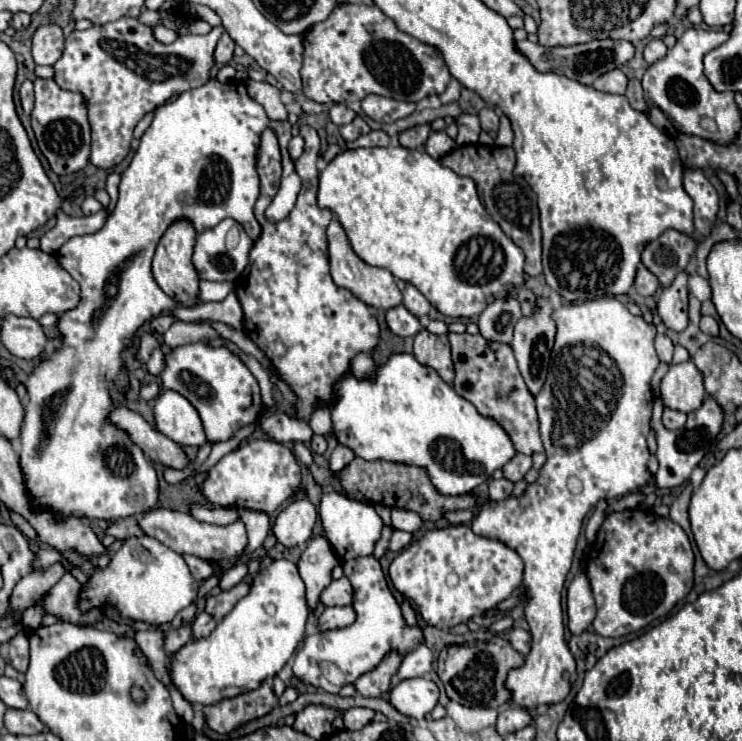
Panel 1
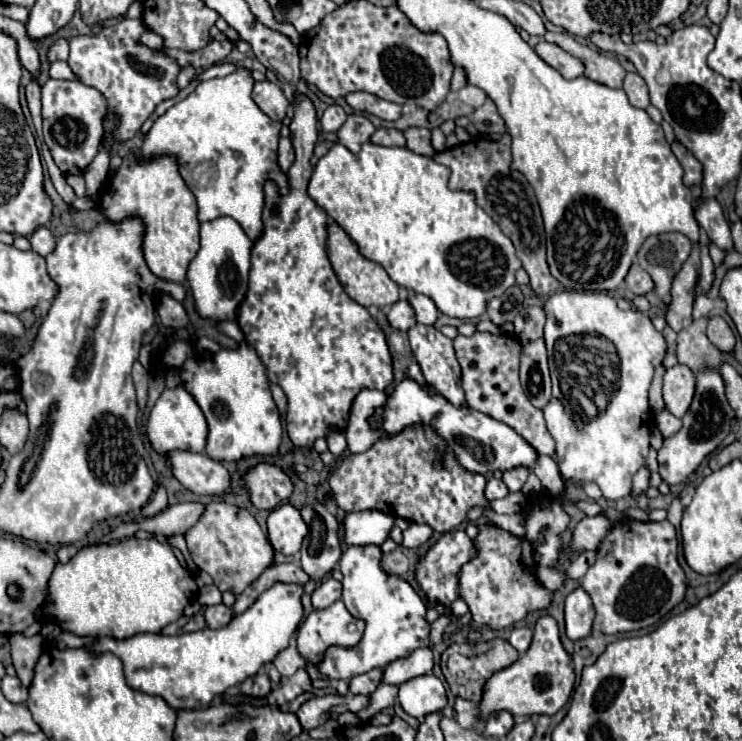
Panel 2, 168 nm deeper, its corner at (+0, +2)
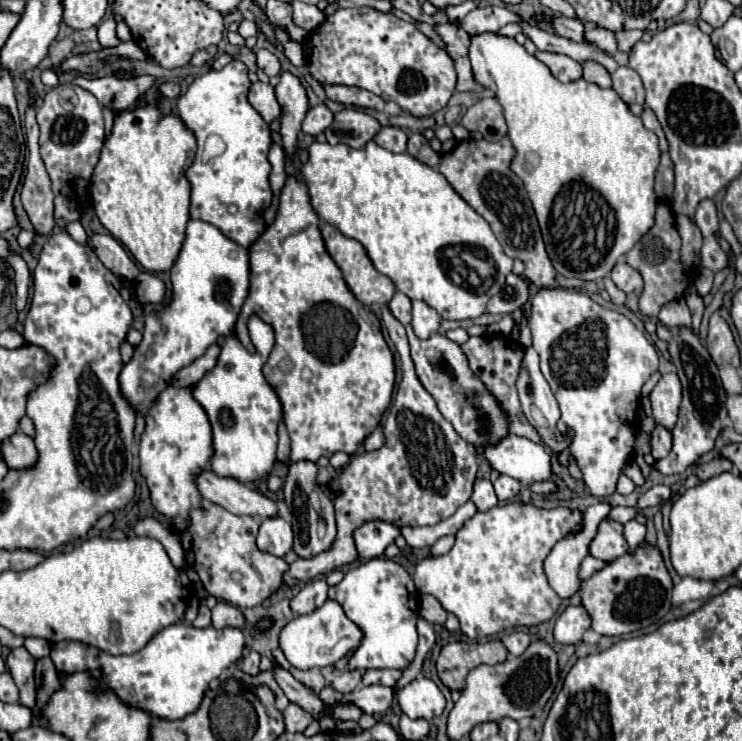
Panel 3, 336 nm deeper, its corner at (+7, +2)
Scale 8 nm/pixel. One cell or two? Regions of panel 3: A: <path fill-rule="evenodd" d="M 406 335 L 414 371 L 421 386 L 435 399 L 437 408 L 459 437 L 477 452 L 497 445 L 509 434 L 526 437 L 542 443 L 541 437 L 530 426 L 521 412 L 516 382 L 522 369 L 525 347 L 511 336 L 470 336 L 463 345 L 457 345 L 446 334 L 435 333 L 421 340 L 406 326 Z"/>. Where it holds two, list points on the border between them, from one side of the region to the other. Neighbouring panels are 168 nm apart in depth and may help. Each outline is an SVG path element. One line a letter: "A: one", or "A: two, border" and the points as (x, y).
A: two, border (460, 346), (470, 370), (500, 402), (508, 418), (509, 430), (511, 432)

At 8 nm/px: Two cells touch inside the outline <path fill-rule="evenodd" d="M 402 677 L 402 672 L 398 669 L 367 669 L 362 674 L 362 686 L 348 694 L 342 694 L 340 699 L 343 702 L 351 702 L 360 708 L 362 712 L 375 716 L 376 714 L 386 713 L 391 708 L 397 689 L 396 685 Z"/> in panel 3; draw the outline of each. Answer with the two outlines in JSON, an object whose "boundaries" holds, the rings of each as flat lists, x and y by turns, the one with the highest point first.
{"boundaries":[[[367,669,362,674,362,686,379,684,396,689,396,685,401,677,402,672,398,671,398,669]],[[384,685,359,686,355,691,342,694,343,702,351,702,360,708,362,712,375,716,386,713,391,708,397,689]]]}

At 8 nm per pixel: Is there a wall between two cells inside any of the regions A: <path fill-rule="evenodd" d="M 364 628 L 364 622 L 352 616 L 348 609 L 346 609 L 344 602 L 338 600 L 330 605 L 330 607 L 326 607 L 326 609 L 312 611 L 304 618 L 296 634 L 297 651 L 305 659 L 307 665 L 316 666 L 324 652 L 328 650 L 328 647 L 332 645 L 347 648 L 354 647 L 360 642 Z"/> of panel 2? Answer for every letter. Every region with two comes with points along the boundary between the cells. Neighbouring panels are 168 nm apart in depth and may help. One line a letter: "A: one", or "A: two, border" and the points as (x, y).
A: one

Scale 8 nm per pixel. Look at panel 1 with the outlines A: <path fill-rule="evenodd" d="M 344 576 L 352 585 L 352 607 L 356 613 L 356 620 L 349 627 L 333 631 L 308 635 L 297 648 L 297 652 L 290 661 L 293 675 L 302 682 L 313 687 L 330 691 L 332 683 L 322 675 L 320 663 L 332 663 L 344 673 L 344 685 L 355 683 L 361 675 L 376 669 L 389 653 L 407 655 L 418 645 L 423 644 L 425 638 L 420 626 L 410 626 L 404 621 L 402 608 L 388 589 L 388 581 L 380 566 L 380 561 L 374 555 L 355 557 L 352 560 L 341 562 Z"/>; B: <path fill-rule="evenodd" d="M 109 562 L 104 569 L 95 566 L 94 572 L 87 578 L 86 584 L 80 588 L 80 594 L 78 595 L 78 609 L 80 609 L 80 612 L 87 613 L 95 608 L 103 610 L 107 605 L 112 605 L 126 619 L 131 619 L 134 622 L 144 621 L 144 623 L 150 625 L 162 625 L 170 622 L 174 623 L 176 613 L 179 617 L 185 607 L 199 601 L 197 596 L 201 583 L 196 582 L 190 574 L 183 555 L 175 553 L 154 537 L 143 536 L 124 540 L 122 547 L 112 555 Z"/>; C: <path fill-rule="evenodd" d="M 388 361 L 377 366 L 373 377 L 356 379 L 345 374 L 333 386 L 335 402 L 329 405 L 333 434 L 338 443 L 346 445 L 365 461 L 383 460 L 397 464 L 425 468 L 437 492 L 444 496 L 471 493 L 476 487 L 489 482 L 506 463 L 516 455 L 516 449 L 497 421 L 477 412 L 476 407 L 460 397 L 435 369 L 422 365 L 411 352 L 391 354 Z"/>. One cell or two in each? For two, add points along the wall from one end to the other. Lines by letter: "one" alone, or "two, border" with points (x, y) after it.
A: one
B: one
C: one

